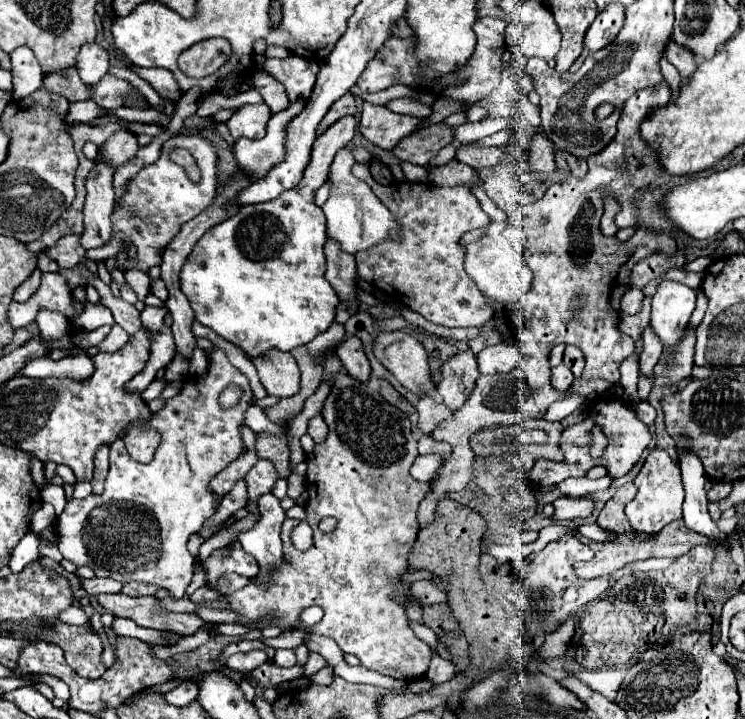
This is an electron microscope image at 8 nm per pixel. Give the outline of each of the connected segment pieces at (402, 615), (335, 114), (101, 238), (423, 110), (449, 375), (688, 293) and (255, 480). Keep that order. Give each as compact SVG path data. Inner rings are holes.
M346 371L332 373L328 379L330 393L324 401L322 417L328 425L328 437L326 441L318 443L314 451L306 457L308 473L306 473L306 491L310 495L306 503L306 521L314 531L314 549L298 551L292 545L290 533L282 531L284 541L284 563L274 573L274 583L270 587L262 587L256 583L256 579L250 579L250 583L232 593L224 595L216 603L192 603L190 599L172 599L168 595L160 597L160 609L168 611L190 611L194 613L198 607L216 607L216 609L232 609L240 615L242 623L246 621L258 621L264 615L274 613L278 617L278 625L282 627L298 627L298 615L304 607L318 605L324 609L324 617L318 625L312 627L312 633L332 637L344 653L352 653L360 659L360 663L366 669L372 669L382 675L390 675L394 679L406 679L414 681L424 677L432 651L430 647L420 641L412 629L408 627L408 617L402 605L392 601L394 589L402 591L404 597L410 599L408 585L400 583L400 577L406 573L406 561L408 553L416 541L418 535L418 521L416 511L418 503L428 495L430 485L418 483L410 475L410 467L418 455L416 451L416 439L412 437L410 419L406 413L400 413L400 409L388 405L384 397L378 395L378 391L372 391L366 383L360 383L358 379L350 377ZM332 515L338 519L338 527L334 533L322 533L318 529L318 523L322 517Z
M352 93L342 95L338 101L334 101L334 105L328 109L328 113L322 117L322 121L318 123L318 135L322 135L334 121L346 117L346 115L354 115L356 113L356 101Z
M100 157L96 159L96 169L92 169L92 173L86 179L86 203L84 203L84 233L80 243L84 245L84 249L96 249L106 245L112 239L112 221L110 215L114 211L114 191L112 191L112 175L114 169L110 165L106 165L104 161L100 161Z
M392 99L386 103L386 107L400 115L412 115L412 117L430 117L432 109L416 99Z
M460 351L454 357L450 357L440 367L440 379L434 383L436 393L450 409L460 409L464 405L468 393L474 389L478 373L476 355L468 351Z
M670 279L658 283L652 297L650 327L660 339L664 351L670 351L670 347L676 347L682 341L684 329L696 309L696 297L698 289L684 283Z
M258 461L252 471L246 475L246 483L248 483L248 507L252 513L258 515L258 507L256 507L256 499L268 491L272 491L274 483L278 481L276 469L270 461Z

